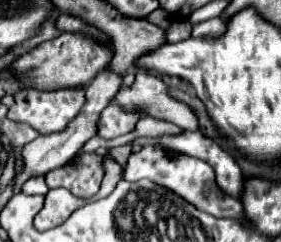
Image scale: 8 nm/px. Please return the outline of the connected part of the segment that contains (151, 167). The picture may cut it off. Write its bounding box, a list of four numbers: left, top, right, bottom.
[123,147,245,221]

